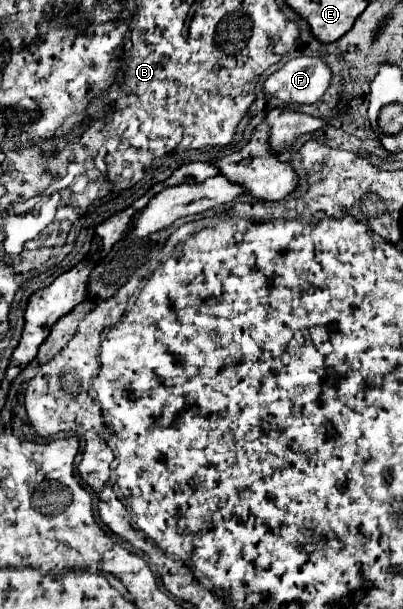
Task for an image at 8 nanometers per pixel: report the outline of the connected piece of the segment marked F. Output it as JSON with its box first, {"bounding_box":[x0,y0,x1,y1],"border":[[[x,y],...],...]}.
{"bounding_box":[264,56,332,104],"border":[[[300,56],[288,60],[278,72],[268,76],[264,92],[286,104],[314,104],[324,96],[332,80],[332,70],[320,58]]]}

